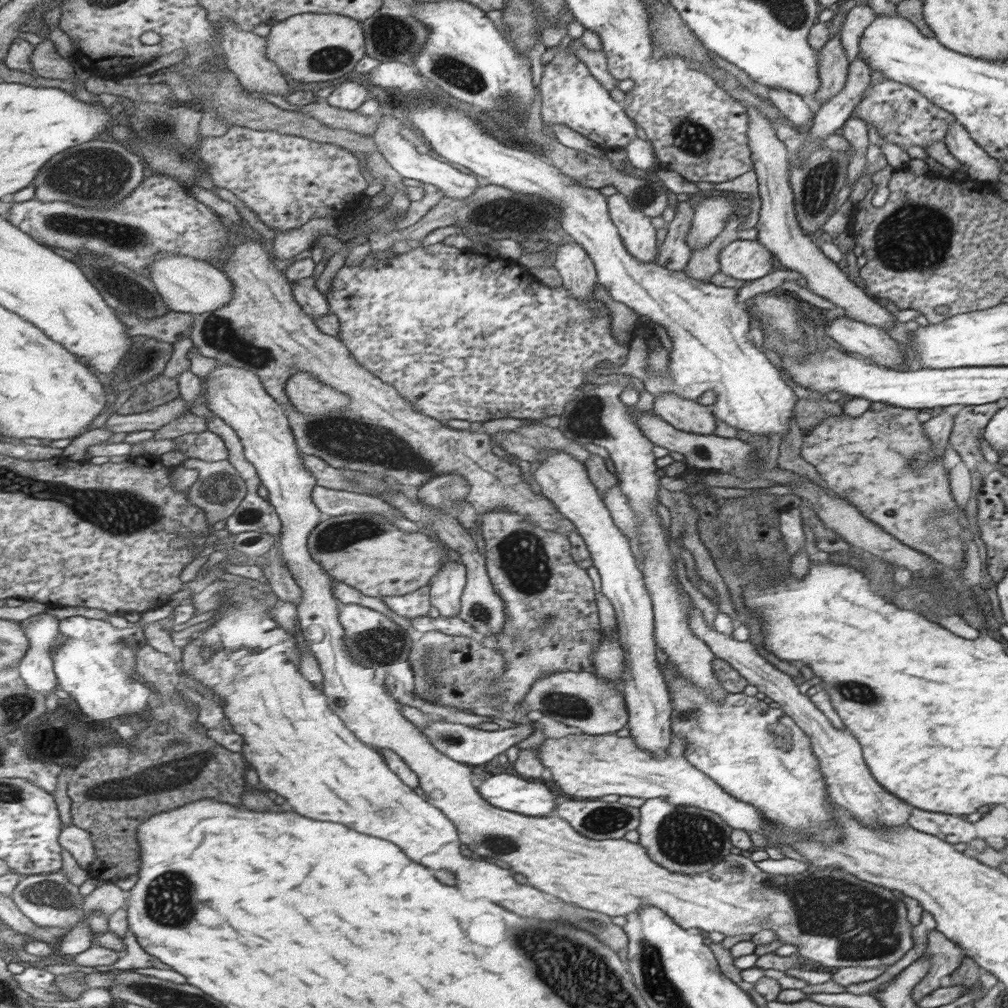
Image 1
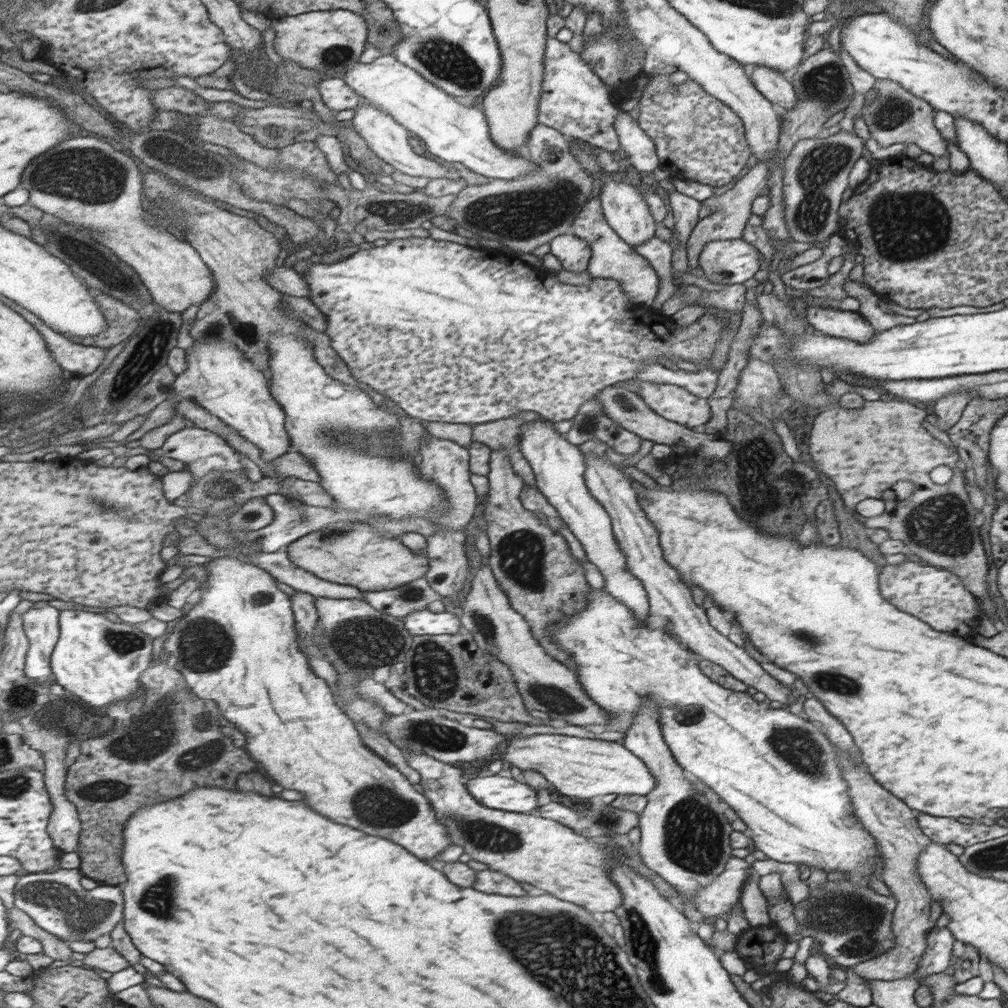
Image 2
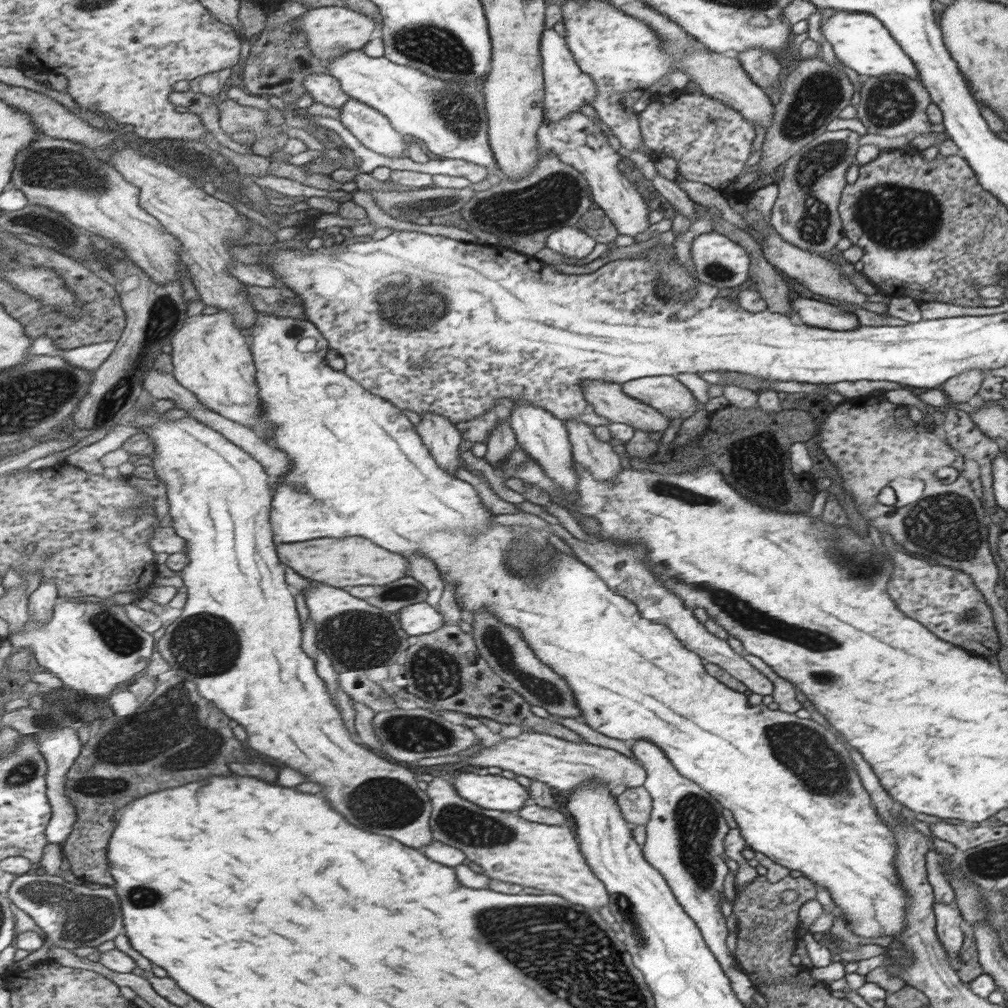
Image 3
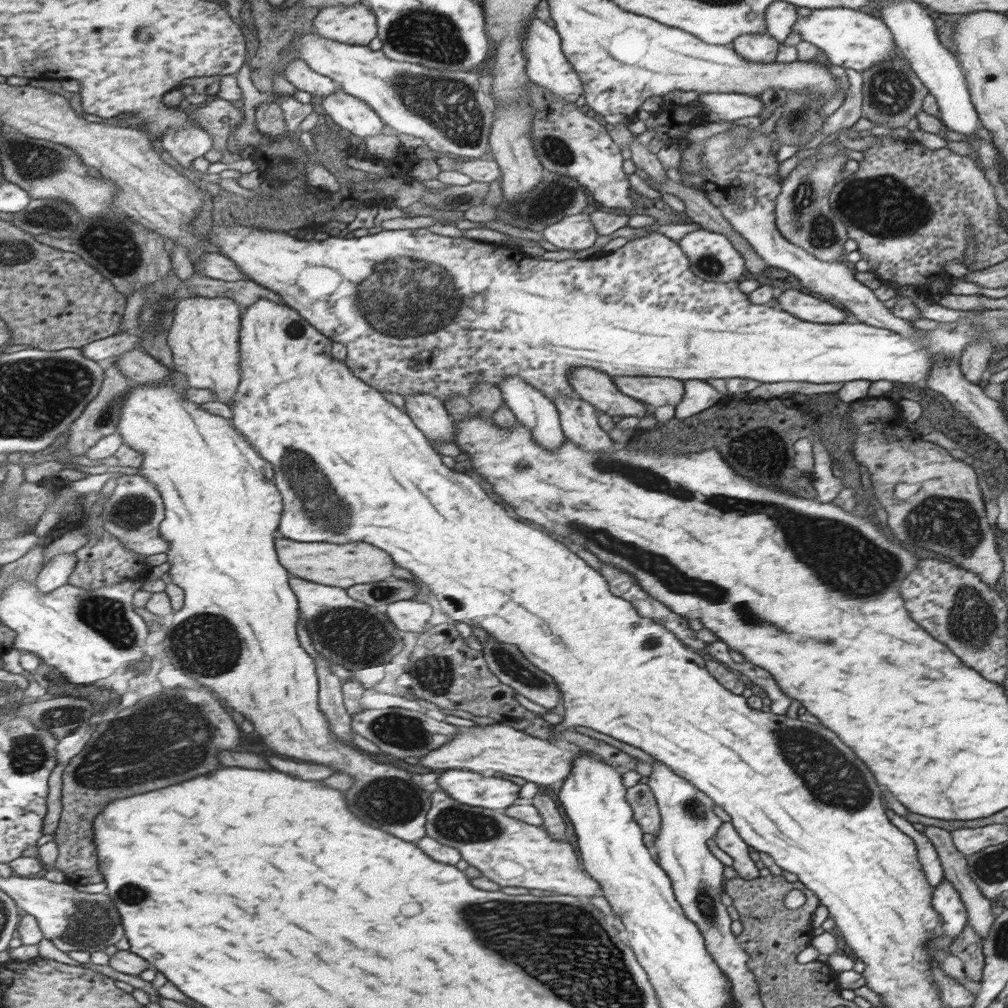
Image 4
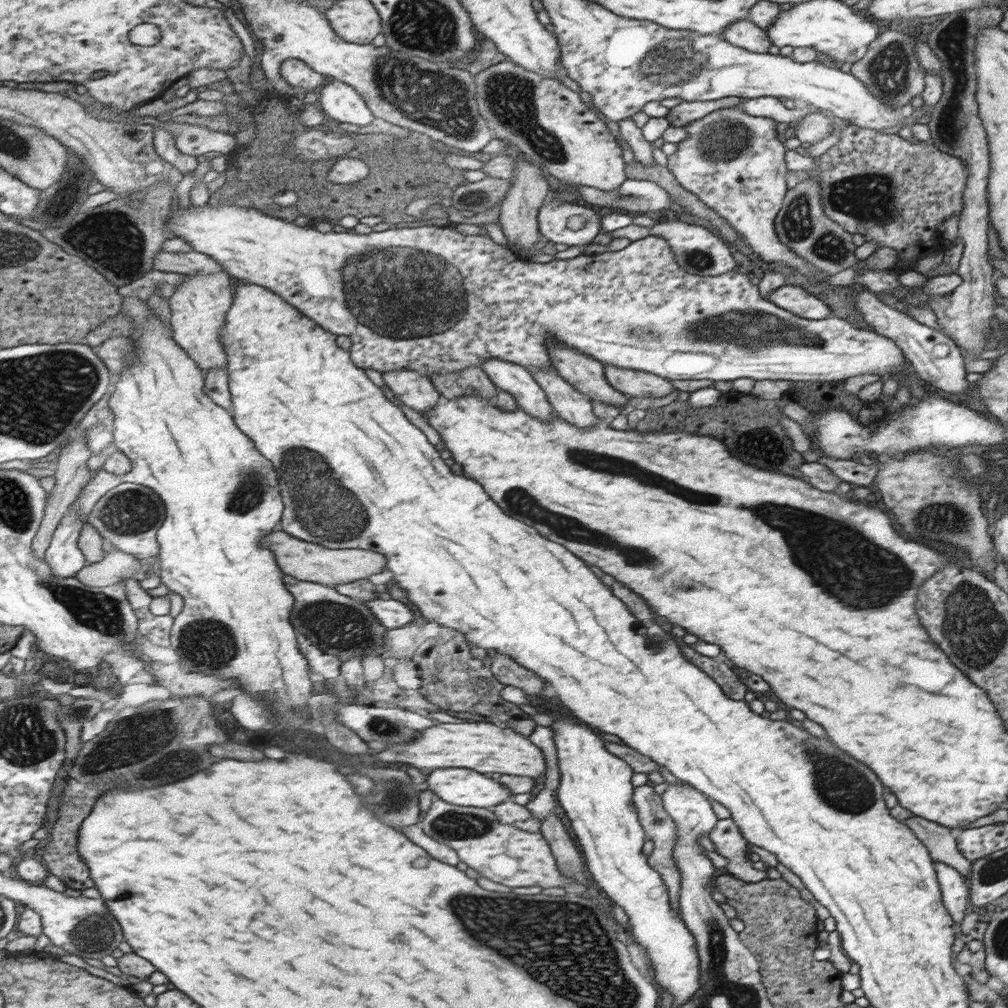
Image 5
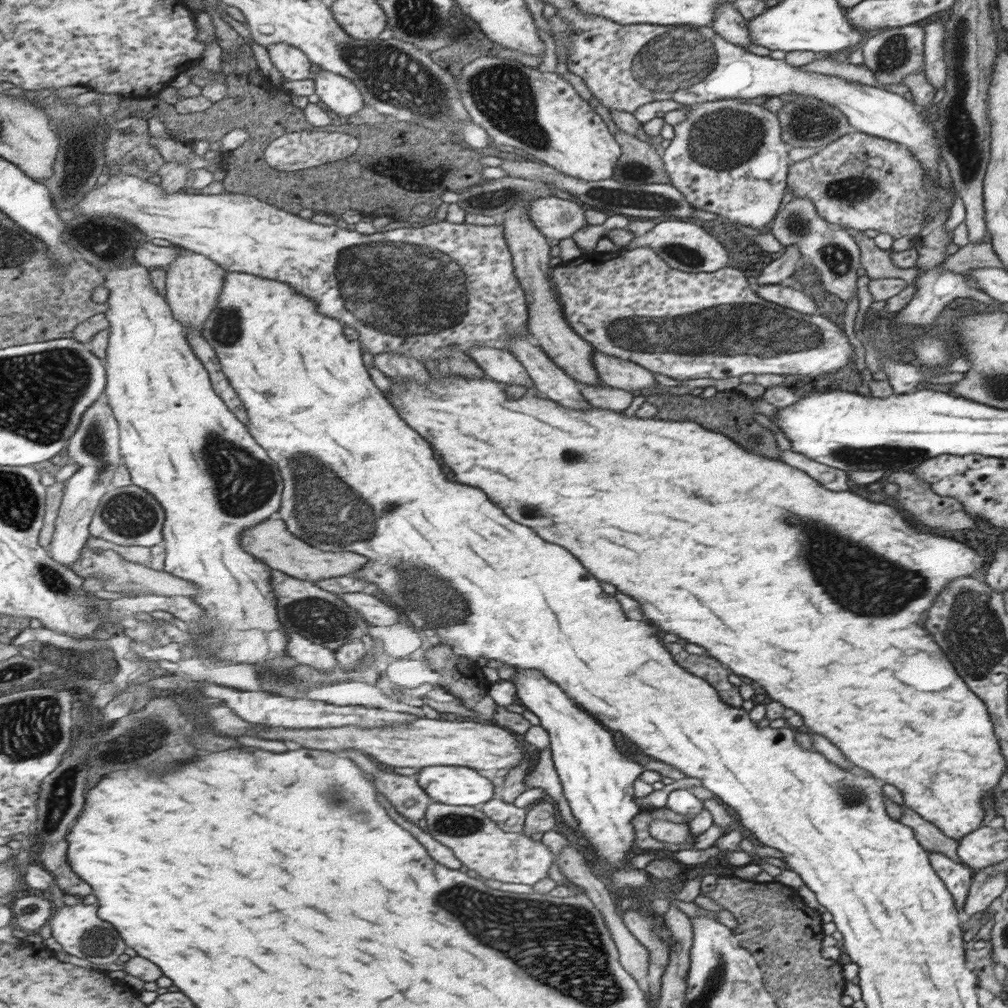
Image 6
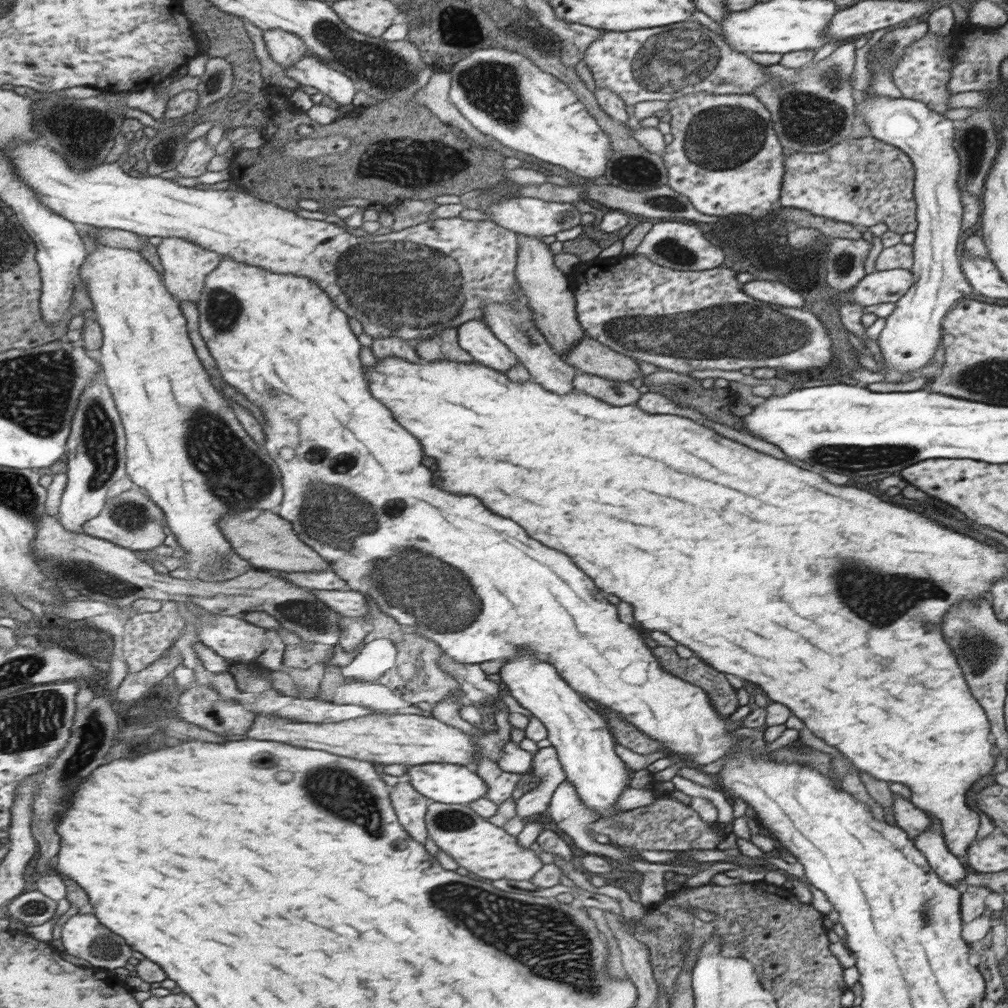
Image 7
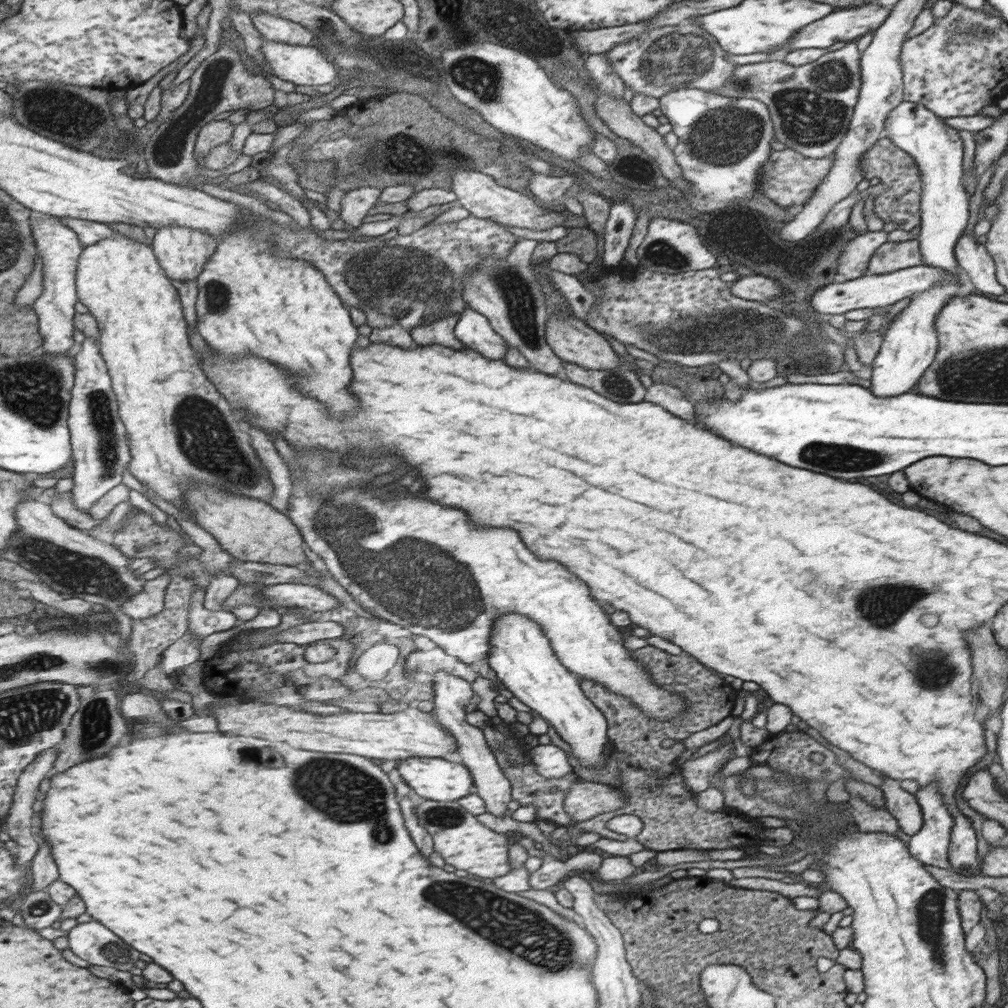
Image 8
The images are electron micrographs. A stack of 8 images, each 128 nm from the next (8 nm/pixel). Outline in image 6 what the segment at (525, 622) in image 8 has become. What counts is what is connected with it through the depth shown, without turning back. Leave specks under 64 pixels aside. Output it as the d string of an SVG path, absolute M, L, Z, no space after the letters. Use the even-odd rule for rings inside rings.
M518 668L517 674L511 681L516 687L518 702L538 716L539 725L549 734L552 760L559 774L564 796L569 802L574 818L578 821L580 829L578 832L583 832L583 836L594 846L600 862L606 864L608 878L614 884L614 888L619 892L623 892L623 888L628 888L634 894L650 888L652 879L648 873L628 867L628 853L636 845L636 829L633 827L632 820L642 810L632 802L634 800L632 794L635 793L633 784L634 780L644 772L644 768L639 763L632 762L632 759L628 760L626 756L622 756L614 746L612 734L602 726L602 723L579 707L560 685L551 681L542 671Z

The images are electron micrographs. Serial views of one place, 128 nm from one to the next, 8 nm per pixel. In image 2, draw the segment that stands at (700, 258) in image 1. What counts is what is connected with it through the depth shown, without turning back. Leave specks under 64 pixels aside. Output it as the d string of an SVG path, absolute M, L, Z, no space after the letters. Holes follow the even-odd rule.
M758 161L753 168L743 175L732 190L728 190L727 193L724 192L721 196L713 195L701 202L704 206L714 208L717 214L713 213L699 220L687 238L687 263L690 268L699 270L699 252L702 252L707 242L714 239L741 239L742 230L744 230L752 213L753 201L757 196L764 194L766 185L768 185L769 174L771 174L769 168L771 168L770 161Z

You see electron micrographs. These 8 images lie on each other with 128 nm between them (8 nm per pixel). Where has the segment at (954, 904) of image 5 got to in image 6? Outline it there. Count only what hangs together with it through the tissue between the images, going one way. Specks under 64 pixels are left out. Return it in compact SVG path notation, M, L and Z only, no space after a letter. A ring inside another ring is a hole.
M929 851L929 856L937 876L945 882L946 888L953 894L954 904L960 910L966 902L974 871L966 865L954 863L945 854Z

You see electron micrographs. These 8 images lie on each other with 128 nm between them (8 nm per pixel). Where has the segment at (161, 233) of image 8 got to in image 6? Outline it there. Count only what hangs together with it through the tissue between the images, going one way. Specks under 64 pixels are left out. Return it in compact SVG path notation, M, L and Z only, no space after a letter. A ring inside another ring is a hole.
M181 247L181 255L167 275L167 296L175 315L185 326L188 338L194 329L200 329L204 335L205 324L219 305L227 276L227 268L218 261L212 260L202 253Z

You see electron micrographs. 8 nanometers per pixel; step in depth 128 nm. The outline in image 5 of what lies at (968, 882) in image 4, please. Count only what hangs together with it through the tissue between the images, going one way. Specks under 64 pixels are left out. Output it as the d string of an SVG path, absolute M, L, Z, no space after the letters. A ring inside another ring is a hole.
M916 815L904 819L903 822L909 825L925 843L935 864L942 862L956 869L956 872L960 872L960 876L968 879L971 874L971 861L958 850L957 839L952 835L950 828Z

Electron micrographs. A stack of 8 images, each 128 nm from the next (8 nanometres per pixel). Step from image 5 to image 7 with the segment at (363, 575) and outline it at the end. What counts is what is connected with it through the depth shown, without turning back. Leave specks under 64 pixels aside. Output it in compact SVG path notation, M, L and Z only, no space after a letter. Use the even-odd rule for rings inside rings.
M252 509L230 513L222 520L222 531L233 544L234 551L256 568L286 572L318 572L334 570L331 560L322 556L294 530L294 524L272 510Z

